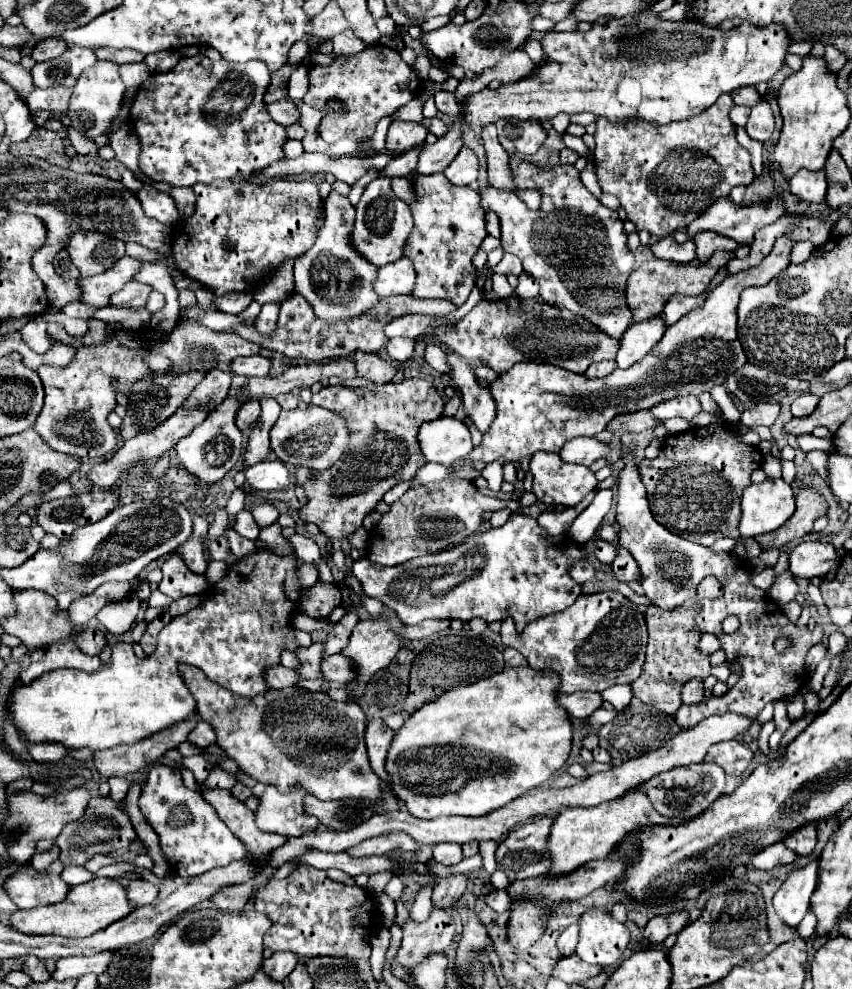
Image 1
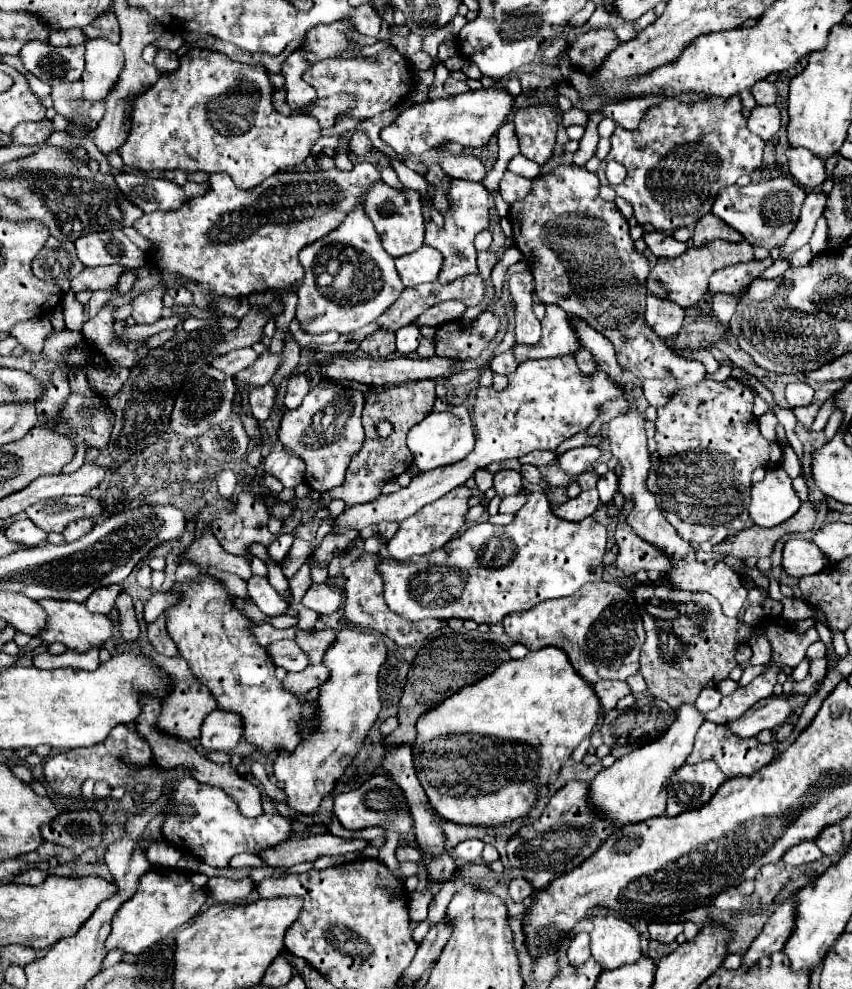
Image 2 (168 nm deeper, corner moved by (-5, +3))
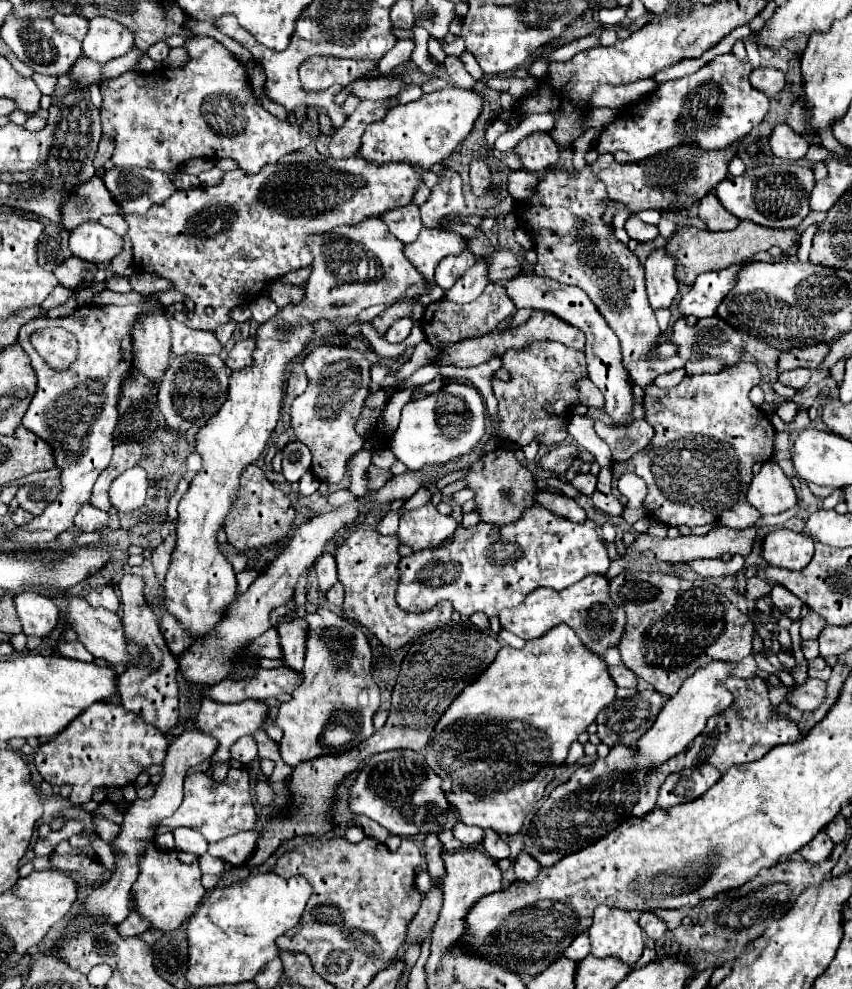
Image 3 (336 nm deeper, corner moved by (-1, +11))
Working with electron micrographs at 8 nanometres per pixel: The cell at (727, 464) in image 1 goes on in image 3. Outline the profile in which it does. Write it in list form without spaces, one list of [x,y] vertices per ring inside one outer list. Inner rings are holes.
[[[737,363],[719,375],[687,375],[677,387],[661,389],[651,385],[645,389],[645,419],[653,425],[655,437],[651,443],[635,453],[625,463],[613,463],[613,495],[625,505],[625,497],[617,491],[617,481],[623,473],[635,473],[645,479],[649,493],[645,509],[649,515],[669,527],[697,527],[697,525],[725,525],[745,529],[759,521],[759,513],[747,503],[747,487],[753,479],[751,467],[755,461],[771,461],[775,447],[775,427],[769,417],[749,401],[749,391],[759,383],[761,371],[753,363]]]

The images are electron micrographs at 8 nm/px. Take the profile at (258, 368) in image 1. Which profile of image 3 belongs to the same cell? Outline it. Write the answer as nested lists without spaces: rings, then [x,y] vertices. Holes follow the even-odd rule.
[[[176,303],[167,309],[167,320],[171,328],[172,346],[171,352],[175,356],[185,353],[199,353],[199,355],[219,355],[223,351],[223,345],[211,331],[199,331],[189,329],[183,323],[177,323],[173,312],[177,311],[176,306],[183,306],[183,303]]]

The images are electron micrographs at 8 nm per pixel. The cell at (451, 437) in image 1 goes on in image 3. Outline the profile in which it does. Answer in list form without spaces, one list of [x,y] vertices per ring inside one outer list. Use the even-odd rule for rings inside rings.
[[[465,383],[443,385],[437,393],[409,401],[403,407],[399,427],[393,431],[389,447],[407,469],[421,469],[429,463],[447,463],[473,451],[485,435],[485,403],[477,389]]]

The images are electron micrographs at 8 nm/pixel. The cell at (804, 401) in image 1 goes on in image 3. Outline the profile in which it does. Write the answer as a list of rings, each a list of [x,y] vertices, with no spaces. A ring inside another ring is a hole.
[[[793,369],[793,371],[785,371],[779,375],[779,381],[787,387],[793,387],[793,389],[803,389],[807,385],[807,381],[811,379],[811,371],[809,369]]]

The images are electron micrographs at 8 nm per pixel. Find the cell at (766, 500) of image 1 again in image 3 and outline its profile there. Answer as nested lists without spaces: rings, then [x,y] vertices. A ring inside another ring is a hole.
[[[763,463],[761,471],[753,477],[747,501],[761,513],[761,515],[779,515],[791,509],[797,501],[795,489],[783,469],[775,463]]]

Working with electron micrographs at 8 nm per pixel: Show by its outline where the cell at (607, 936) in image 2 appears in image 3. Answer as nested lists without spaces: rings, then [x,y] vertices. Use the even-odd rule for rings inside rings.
[[[613,907],[595,909],[589,937],[593,957],[619,957],[627,965],[635,965],[645,947],[643,929],[631,913]]]

